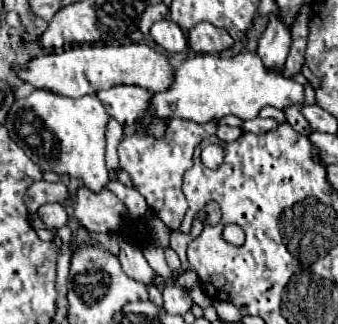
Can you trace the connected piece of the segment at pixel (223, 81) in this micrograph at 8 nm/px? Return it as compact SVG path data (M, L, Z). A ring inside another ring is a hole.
M242 52L234 58L220 58L218 54L196 54L186 58L184 64L174 70L172 86L164 92L156 92L144 116L138 120L138 132L148 132L150 118L170 120L182 118L192 122L212 122L224 116L236 114L244 120L256 118L264 106L286 108L290 104L304 102L304 86L292 78L282 78L282 72L268 72L256 54Z

